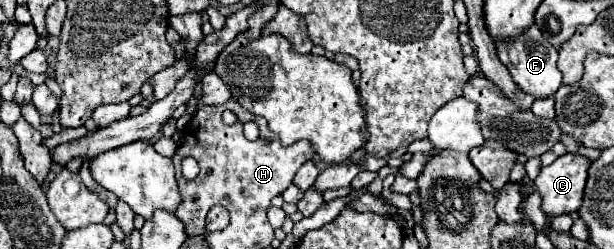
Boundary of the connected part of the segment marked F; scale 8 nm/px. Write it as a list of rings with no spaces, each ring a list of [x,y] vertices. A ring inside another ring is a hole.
[[[531,24],[531,28],[527,28],[527,32],[521,32],[519,36],[515,36],[515,40],[507,40],[507,44],[499,44],[497,56],[507,66],[515,84],[523,92],[533,94],[535,98],[547,98],[559,90],[561,72],[557,70],[557,50],[543,38],[537,24]]]

